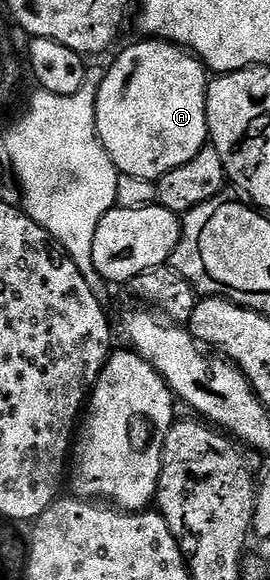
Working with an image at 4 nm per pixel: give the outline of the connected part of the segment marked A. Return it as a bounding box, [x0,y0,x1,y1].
[97,40,211,183]

